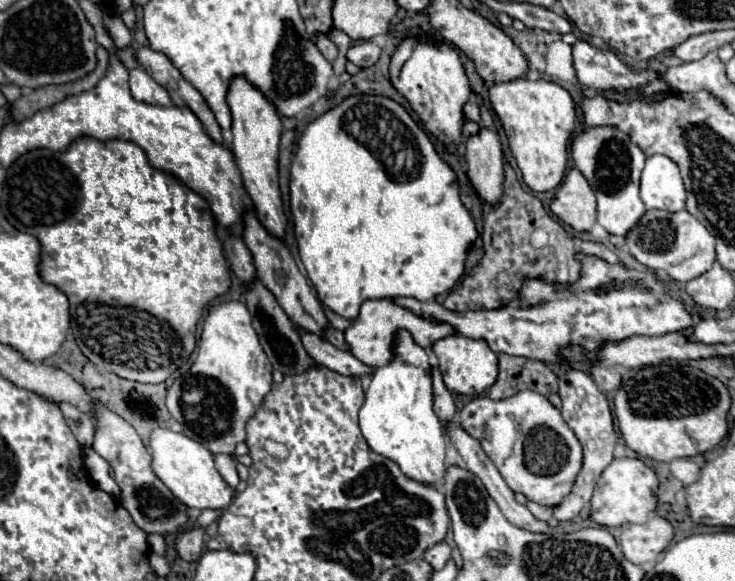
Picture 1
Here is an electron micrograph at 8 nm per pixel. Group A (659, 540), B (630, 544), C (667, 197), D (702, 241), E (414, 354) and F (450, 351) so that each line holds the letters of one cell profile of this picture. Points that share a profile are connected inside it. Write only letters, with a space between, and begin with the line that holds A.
A B
C
D
E
F

